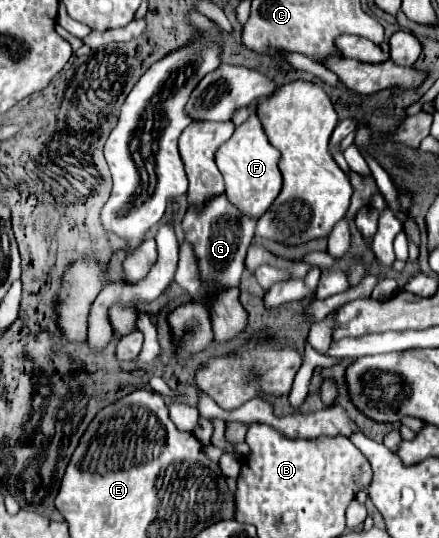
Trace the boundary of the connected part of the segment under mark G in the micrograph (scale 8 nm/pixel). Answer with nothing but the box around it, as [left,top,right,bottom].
[182,193,256,291]

